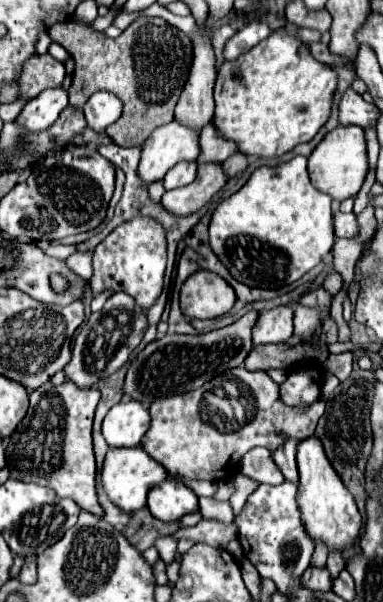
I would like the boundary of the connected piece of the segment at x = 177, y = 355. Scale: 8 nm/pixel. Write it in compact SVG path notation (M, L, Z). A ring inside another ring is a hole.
M257 310L247 312L235 324L225 326L221 330L213 330L201 336L185 336L185 334L165 334L161 340L149 342L133 360L125 376L125 394L133 400L151 404L153 400L175 396L181 392L197 390L201 384L213 380L215 376L237 368L247 358L253 348L251 328L259 318Z

